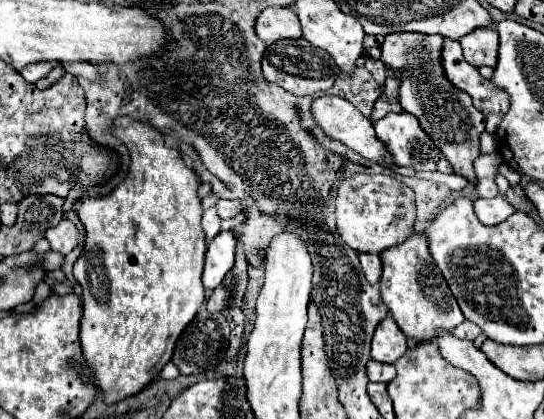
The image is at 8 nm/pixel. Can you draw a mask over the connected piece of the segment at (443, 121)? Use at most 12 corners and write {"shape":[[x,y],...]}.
{"shape":[[385,36],[399,104],[475,184],[483,114],[441,62],[443,38]]}

